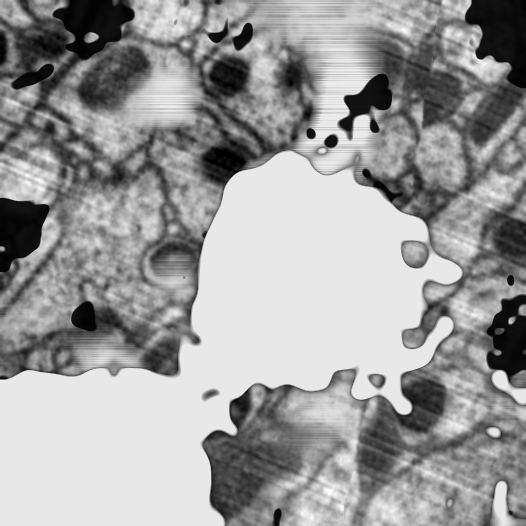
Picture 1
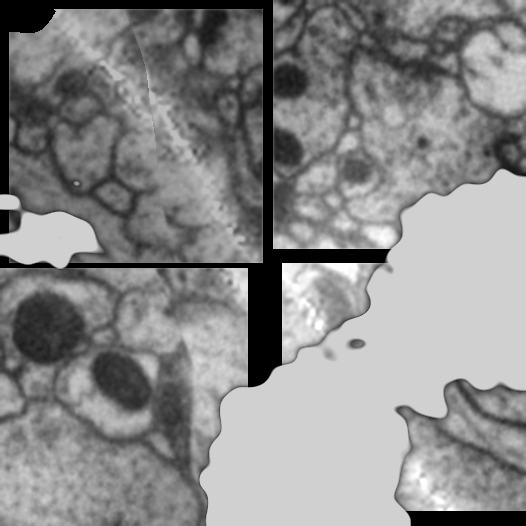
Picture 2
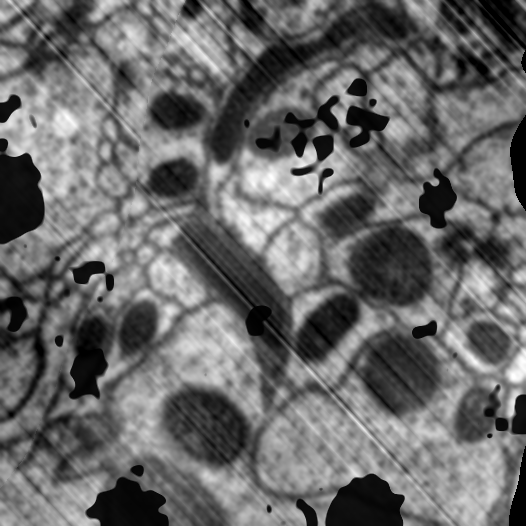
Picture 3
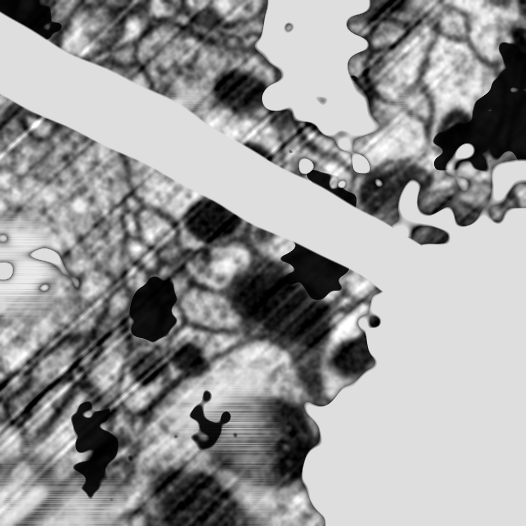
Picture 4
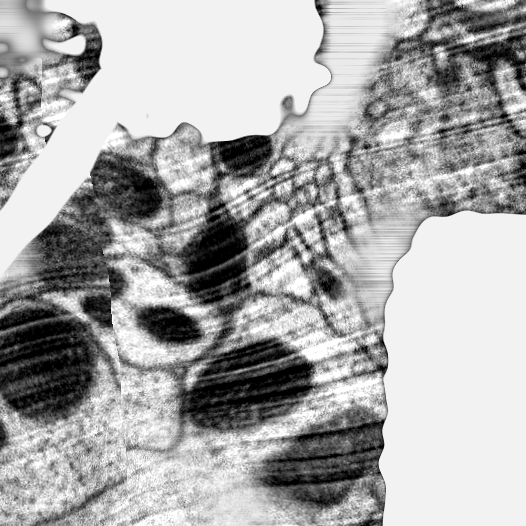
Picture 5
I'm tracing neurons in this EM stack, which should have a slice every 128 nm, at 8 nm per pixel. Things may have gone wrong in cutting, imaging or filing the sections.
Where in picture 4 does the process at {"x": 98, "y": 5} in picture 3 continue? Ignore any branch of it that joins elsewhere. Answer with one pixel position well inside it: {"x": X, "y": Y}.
{"x": 162, "y": 8}

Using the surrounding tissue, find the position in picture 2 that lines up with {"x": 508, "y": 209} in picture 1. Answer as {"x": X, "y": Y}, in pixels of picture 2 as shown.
{"x": 35, "y": 205}

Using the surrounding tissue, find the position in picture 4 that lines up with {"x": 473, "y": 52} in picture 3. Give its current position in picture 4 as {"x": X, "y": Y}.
{"x": 510, "y": 18}

